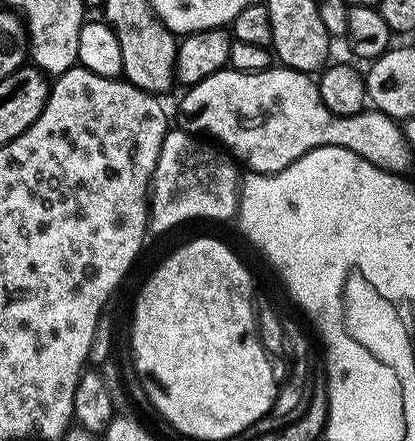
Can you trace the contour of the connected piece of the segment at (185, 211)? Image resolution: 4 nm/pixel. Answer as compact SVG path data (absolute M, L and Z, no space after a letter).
M185 128L177 129L167 129L157 168L154 169L154 181L148 199L149 229L170 230L189 218L233 219L238 212L239 167L221 149L213 150L209 141Z

